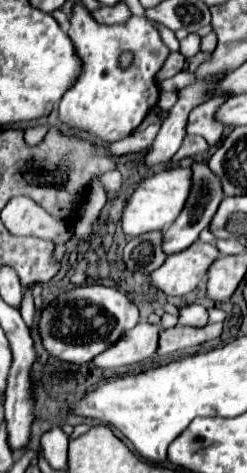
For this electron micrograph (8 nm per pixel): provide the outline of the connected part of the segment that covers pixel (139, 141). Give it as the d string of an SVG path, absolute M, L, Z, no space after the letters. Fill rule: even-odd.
M148 126L146 130L136 130L128 138L110 144L106 150L112 156L128 156L128 154L140 154L150 150L150 144L154 142L154 136L158 134L158 126Z

